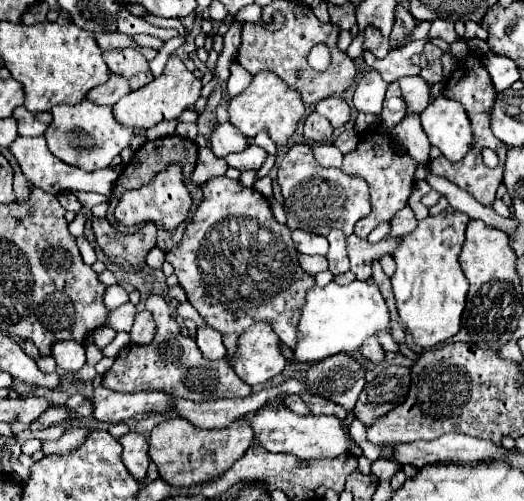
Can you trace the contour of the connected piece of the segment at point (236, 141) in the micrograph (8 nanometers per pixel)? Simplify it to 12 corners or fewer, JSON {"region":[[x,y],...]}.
{"region":[[219,123],[209,137],[215,157],[245,151],[247,139],[231,123]]}

